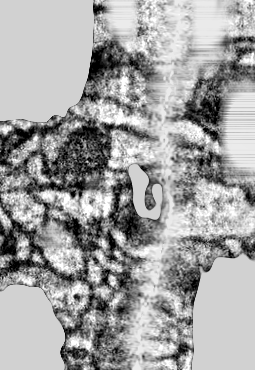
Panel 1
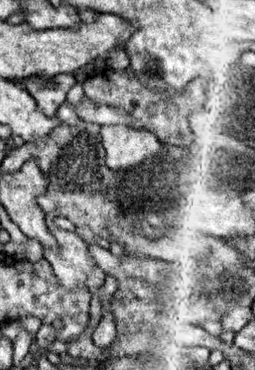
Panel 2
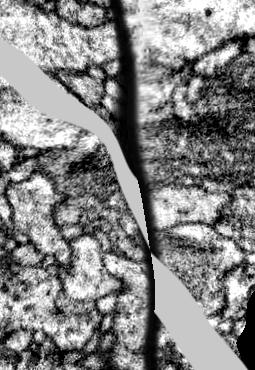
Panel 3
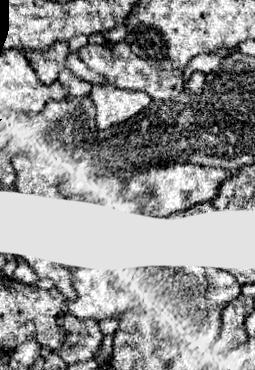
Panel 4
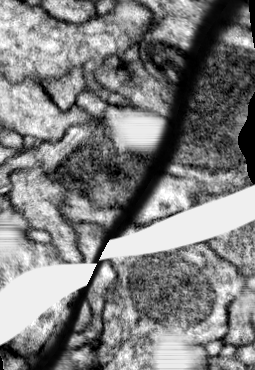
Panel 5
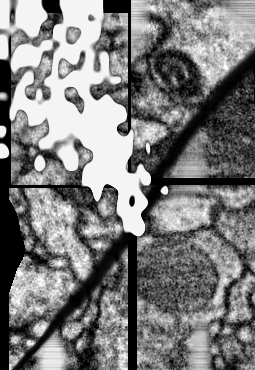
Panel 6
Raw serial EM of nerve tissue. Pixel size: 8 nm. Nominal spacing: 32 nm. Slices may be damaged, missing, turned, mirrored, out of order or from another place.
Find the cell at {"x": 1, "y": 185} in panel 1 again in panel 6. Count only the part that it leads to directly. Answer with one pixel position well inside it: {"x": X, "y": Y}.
{"x": 54, "y": 221}

